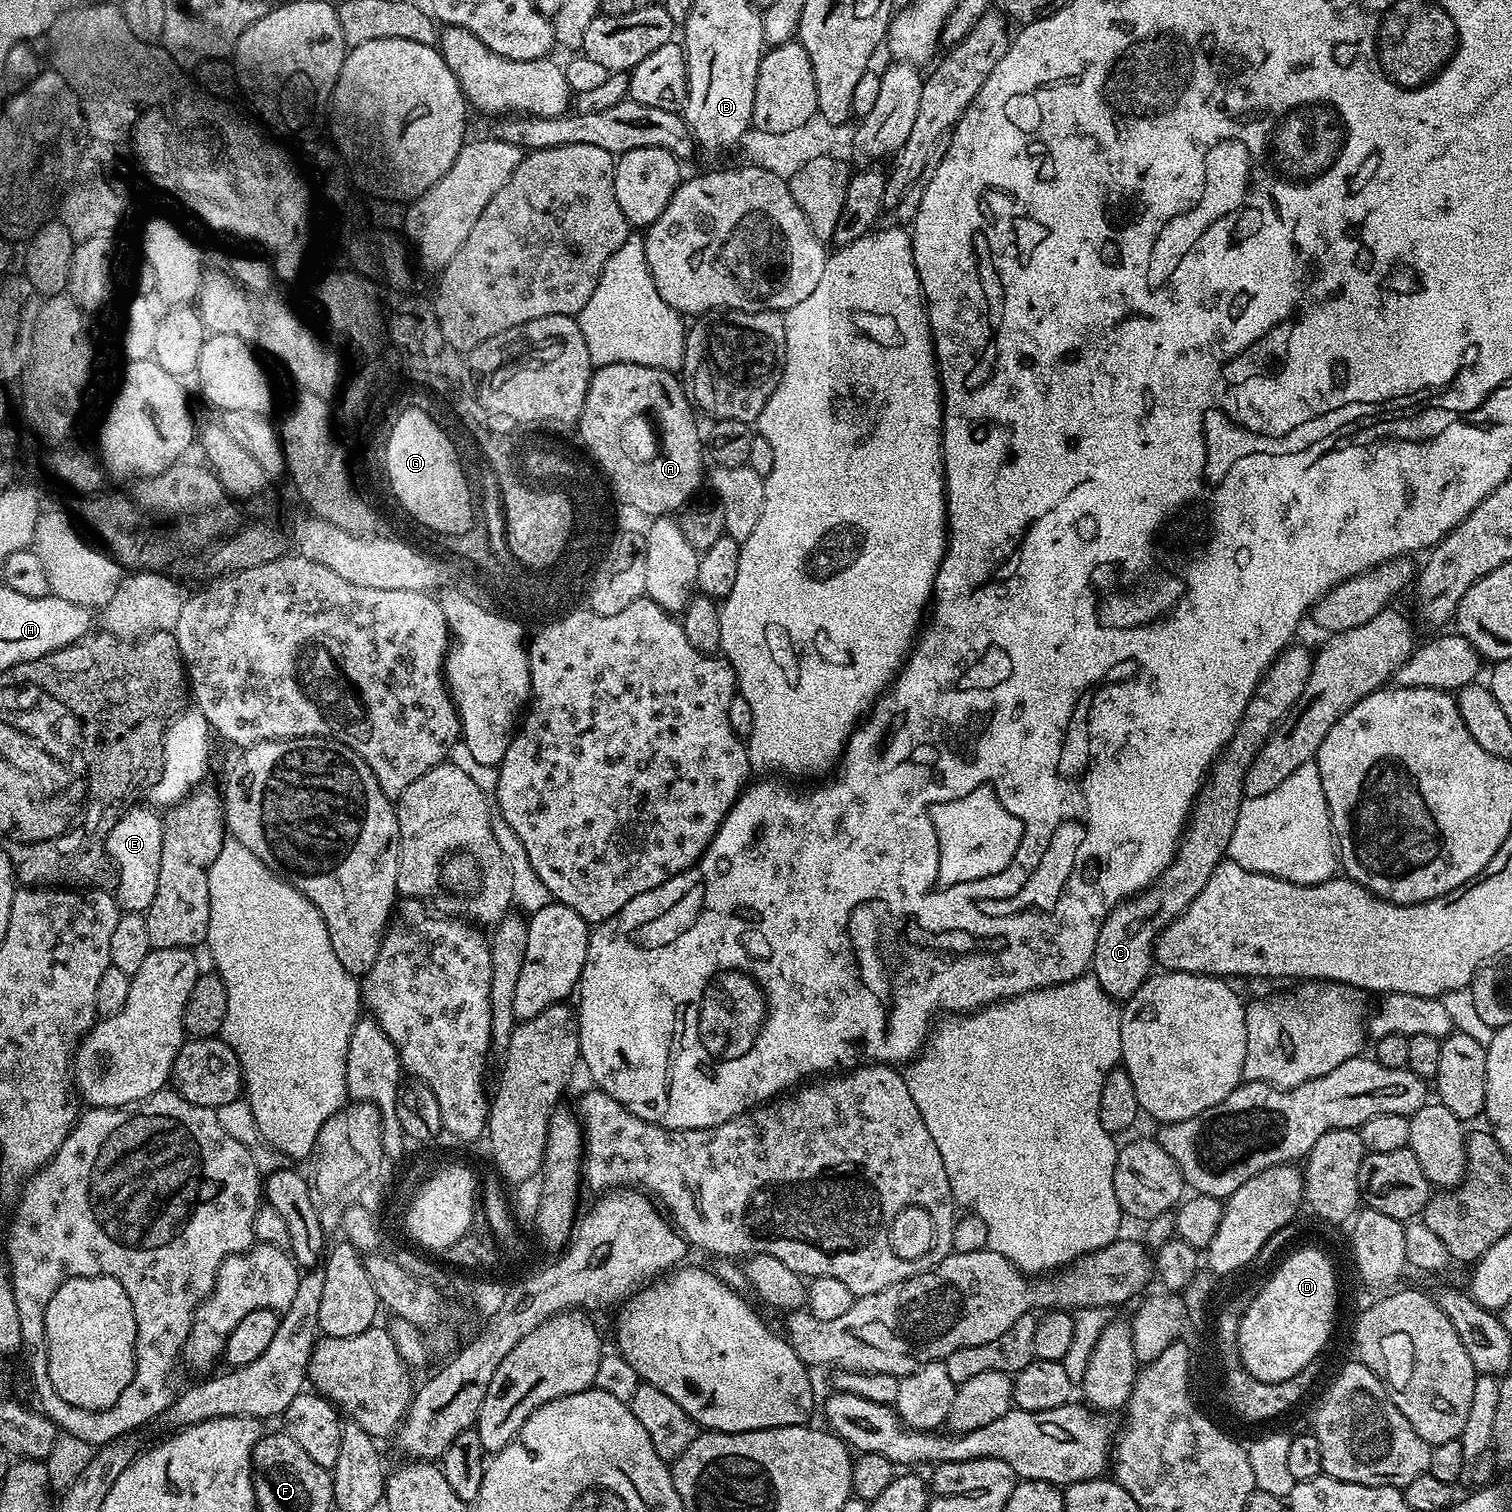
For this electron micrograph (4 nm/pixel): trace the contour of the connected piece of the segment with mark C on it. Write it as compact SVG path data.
M1296 647L1285 648L1284 651L1278 653L1274 663L1268 665L1268 671L1260 679L1260 685L1257 686L1255 694L1252 695L1246 706L1244 716L1240 719L1240 725L1234 730L1232 741L1216 757L1216 763L1212 765L1205 779L1204 787L1201 788L1199 796L1196 797L1187 825L1179 844L1176 846L1176 856L1170 862L1168 869L1149 888L1133 896L1131 900L1124 900L1116 905L1108 913L1104 925L1098 930L1098 942L1094 946L1090 972L1091 975L1098 978L1102 990L1106 990L1106 994L1113 1000L1123 1002L1130 999L1148 979L1154 968L1154 949L1160 932L1166 926L1170 926L1170 922L1179 918L1190 906L1190 902L1194 902L1194 898L1202 892L1202 886L1206 886L1206 882L1210 882L1210 874L1214 874L1216 867L1227 857L1230 837L1236 833L1234 822L1238 822L1238 810L1246 799L1244 794L1246 774L1250 770L1254 758L1270 738L1270 734L1284 721L1284 717L1295 708L1298 698L1302 698L1302 694L1306 690L1306 678L1310 678L1314 659L1313 653L1307 652L1304 648Z

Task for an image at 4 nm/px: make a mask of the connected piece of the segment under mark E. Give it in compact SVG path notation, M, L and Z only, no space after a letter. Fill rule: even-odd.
M132 806L121 816L104 840L104 851L118 869L114 876L114 895L121 913L147 913L158 890L158 866L162 866L162 830L164 822L159 811Z

